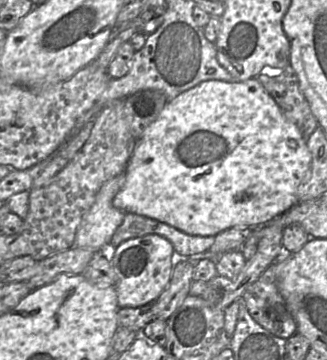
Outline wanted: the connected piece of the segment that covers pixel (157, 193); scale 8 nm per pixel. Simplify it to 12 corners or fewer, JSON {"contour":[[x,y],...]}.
{"contour":[[206,80],[113,205],[190,235],[298,203],[311,153],[264,86]]}

